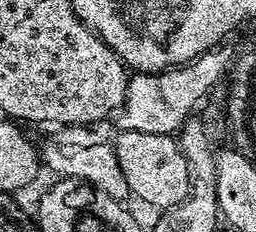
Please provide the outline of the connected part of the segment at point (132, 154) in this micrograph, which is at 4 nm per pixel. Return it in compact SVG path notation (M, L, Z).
M119 130L116 135L113 145L117 152L117 164L121 164L121 172L125 172L125 182L129 184L136 199L139 197L147 206L163 206L162 208L179 206L186 200L191 193L191 165L185 160L182 148L172 135L132 130Z

